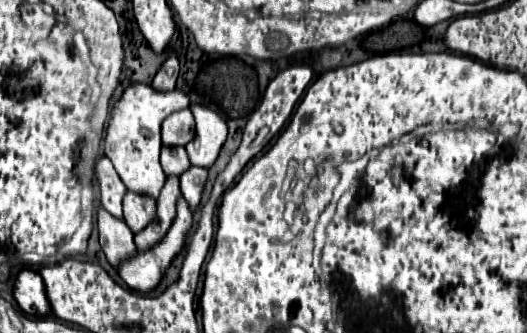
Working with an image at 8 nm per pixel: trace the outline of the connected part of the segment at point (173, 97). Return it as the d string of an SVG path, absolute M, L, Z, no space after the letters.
M132 81L124 87L120 99L114 103L110 111L110 121L104 139L104 153L110 157L114 169L118 171L124 185L134 193L146 193L154 199L158 197L158 189L162 189L162 181L166 179L160 167L160 123L170 113L184 109L190 105L188 93L180 89L172 91L156 91L148 83Z

